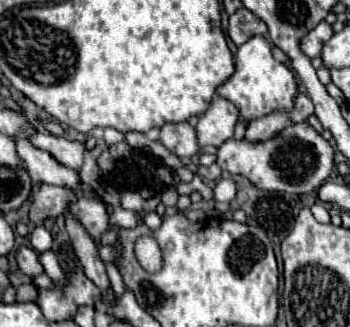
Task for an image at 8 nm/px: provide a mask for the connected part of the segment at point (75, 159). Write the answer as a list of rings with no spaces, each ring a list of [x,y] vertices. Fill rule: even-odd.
[[[40,128],[32,136],[32,144],[40,150],[54,154],[54,158],[58,158],[58,162],[62,162],[68,168],[74,168],[74,170],[82,168],[84,152],[86,152],[84,142],[72,142],[72,140],[66,140],[66,138],[58,138],[58,136],[48,134],[48,130]]]

